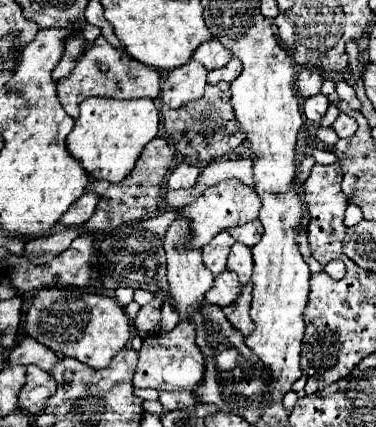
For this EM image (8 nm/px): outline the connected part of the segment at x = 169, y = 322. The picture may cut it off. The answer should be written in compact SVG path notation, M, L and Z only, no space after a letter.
M163 304L163 316L161 316L161 322L157 326L159 332L169 332L175 328L175 324L179 322L181 318L177 318L177 312L173 310L171 304Z

